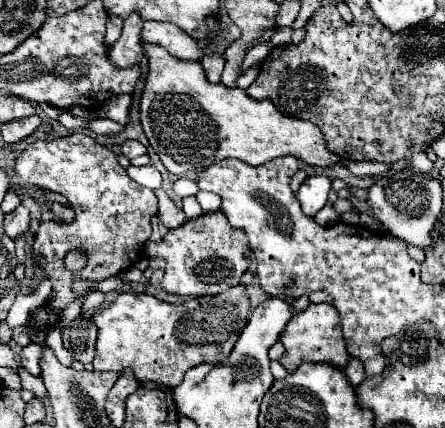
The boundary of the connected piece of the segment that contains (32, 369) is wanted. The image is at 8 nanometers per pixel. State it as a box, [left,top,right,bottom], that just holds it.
[19,343,45,375]

